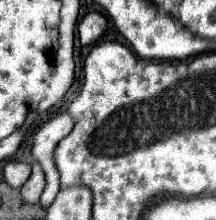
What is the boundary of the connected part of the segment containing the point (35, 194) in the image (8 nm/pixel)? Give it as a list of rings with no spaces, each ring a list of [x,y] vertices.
[[[33,163],[33,173],[27,179],[27,183],[21,187],[21,197],[23,197],[25,203],[37,203],[43,189],[45,189],[43,169],[39,169],[39,163]]]

